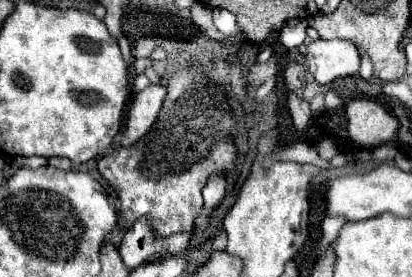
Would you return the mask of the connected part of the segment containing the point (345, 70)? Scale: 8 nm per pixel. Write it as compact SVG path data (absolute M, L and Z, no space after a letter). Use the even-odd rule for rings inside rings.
M315 40L307 46L307 70L319 84L341 76L353 76L359 70L359 52L351 40Z

